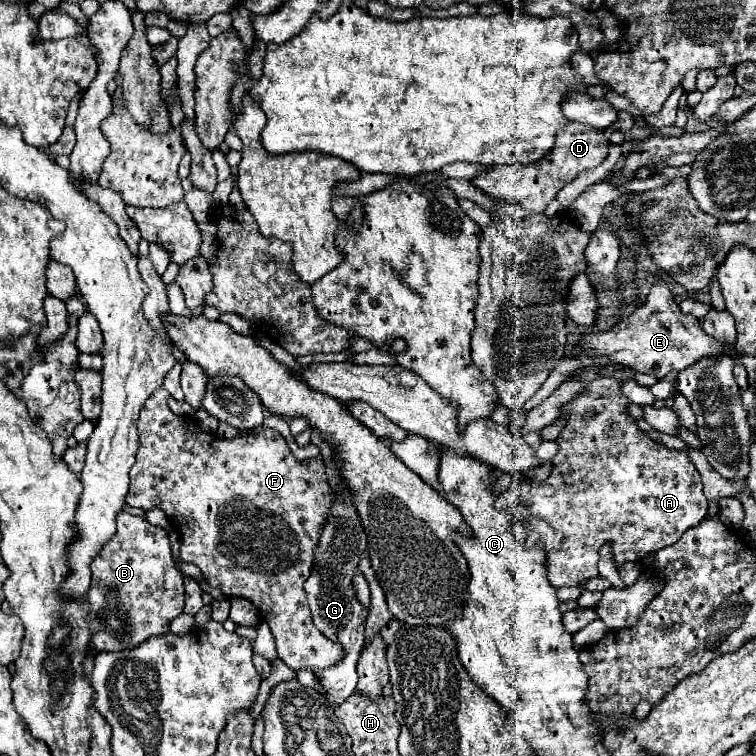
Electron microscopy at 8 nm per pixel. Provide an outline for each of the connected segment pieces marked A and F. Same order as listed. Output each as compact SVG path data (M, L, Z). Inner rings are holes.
M599 377L591 381L571 403L567 403L565 411L569 413L569 421L557 437L559 451L551 459L553 471L549 479L543 483L519 481L495 503L499 509L513 509L519 499L529 505L531 517L527 519L527 545L539 545L547 551L547 575L555 587L581 585L583 581L597 577L597 549L605 541L613 541L617 565L623 565L625 561L641 561L645 555L679 541L689 527L697 525L707 515L707 499L703 495L701 477L689 455L653 441L635 425L635 419L625 413L627 399L619 393L621 385L623 381ZM587 411L595 411L595 417L585 419Z
M159 387L143 405L141 409L141 417L139 417L139 457L137 457L137 463L133 465L131 469L131 489L127 493L127 505L131 507L143 507L143 509L153 509L153 507L159 507L165 511L165 515L169 519L175 521L175 525L181 529L181 531L187 531L187 533L179 533L181 537L181 561L185 563L193 563L197 565L207 583L215 589L221 589L223 595L227 595L229 599L231 597L245 597L249 599L261 613L261 617L267 617L263 619L265 623L269 623L271 627L271 633L275 635L275 641L277 641L277 653L279 653L279 659L283 663L287 663L291 669L295 671L301 671L301 669L327 669L331 665L337 665L337 661L343 659L343 645L339 645L337 641L331 641L327 637L323 637L323 633L319 633L319 629L315 629L313 621L311 621L311 613L307 609L307 593L303 593L303 585L307 581L307 575L311 575L311 565L315 563L315 545L319 541L319 529L323 529L323 525L327 525L327 517L331 517L331 513L327 513L327 505L331 505L331 487L327 483L327 477L325 477L325 467L321 461L309 461L309 463L299 463L287 441L273 429L263 429L259 431L257 435L247 435L247 437L235 437L235 439L223 439L223 437L217 437L217 435L211 435L211 433L205 433L199 429L199 425L191 419L191 417L183 417L183 415L175 415L167 401L169 401L171 395L167 395L167 389Z

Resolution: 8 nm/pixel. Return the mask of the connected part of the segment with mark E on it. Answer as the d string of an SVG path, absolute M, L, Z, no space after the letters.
M663 277L655 279L649 297L629 317L625 317L609 331L585 335L581 345L593 355L605 355L611 359L611 363L625 365L639 373L655 375L657 379L663 379L673 371L679 373L681 369L697 363L703 357L727 355L727 349L723 349L723 345L719 345L715 337L707 337L707 333L703 333L701 321L697 317L683 315L679 311L679 305L675 303Z

